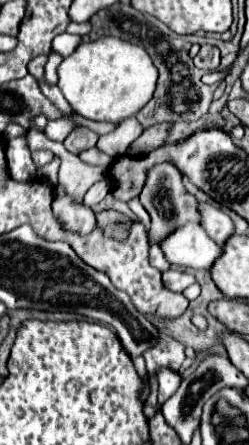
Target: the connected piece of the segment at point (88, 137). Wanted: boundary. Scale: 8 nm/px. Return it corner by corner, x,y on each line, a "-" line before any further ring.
78,127
78,129
74,129
68,137
66,137
66,141
64,141
64,147
70,151
70,153
80,153
80,151
84,151
84,149
88,149
88,143
96,143
98,141
98,135
94,133
94,131
90,131
90,129
86,129
86,127

